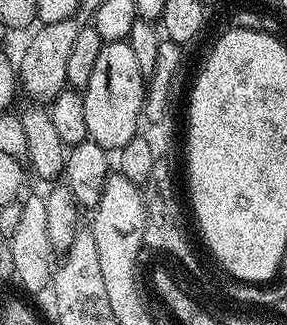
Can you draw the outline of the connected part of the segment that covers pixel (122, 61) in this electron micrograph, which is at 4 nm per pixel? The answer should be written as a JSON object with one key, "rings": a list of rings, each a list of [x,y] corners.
{"rings":[[[127,41],[122,43],[104,43],[101,57],[97,57],[97,65],[93,65],[93,74],[89,76],[89,85],[82,88],[81,94],[85,101],[85,129],[87,138],[101,145],[108,153],[117,153],[135,135],[140,134],[139,119],[145,115],[145,76],[137,65],[136,54]]]}

